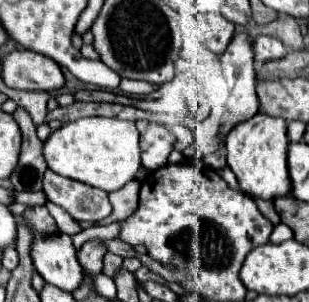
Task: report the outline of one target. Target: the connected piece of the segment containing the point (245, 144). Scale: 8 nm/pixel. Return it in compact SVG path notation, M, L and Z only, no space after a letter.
M257 113L249 121L239 123L225 139L227 165L235 173L239 189L255 199L273 201L277 197L291 195L291 177L287 169L287 125L281 119Z

